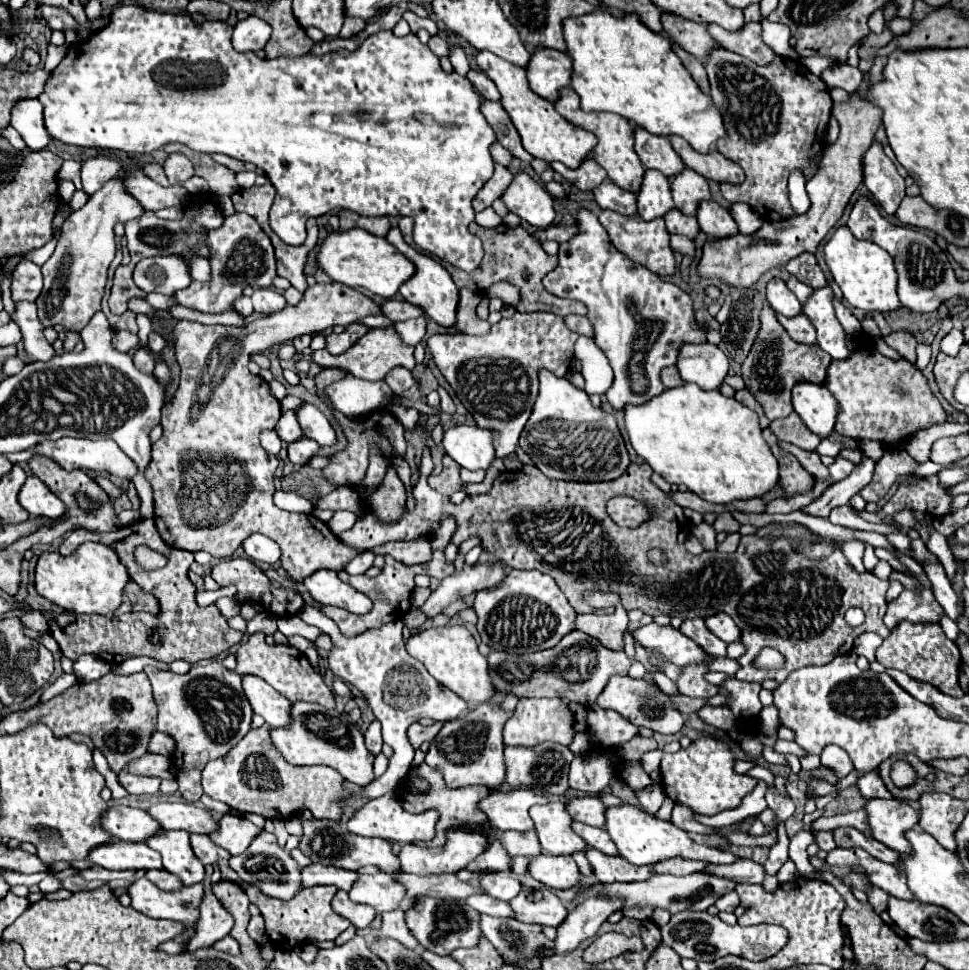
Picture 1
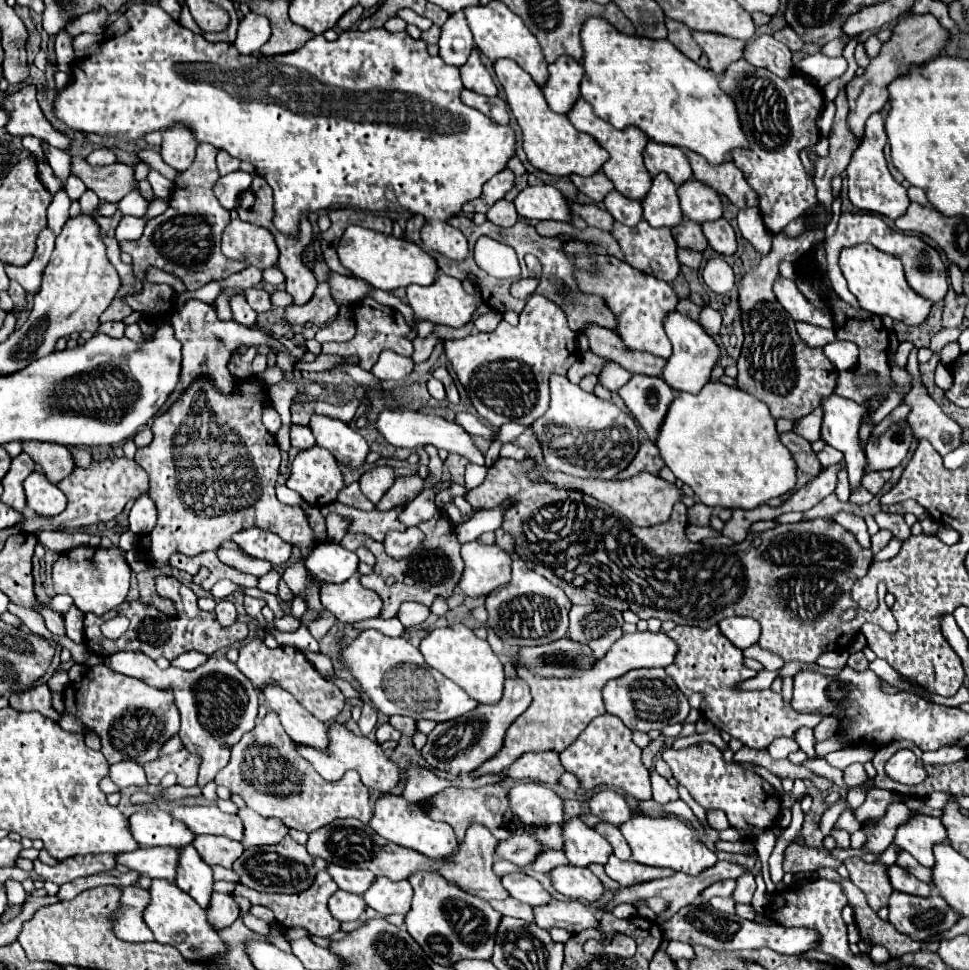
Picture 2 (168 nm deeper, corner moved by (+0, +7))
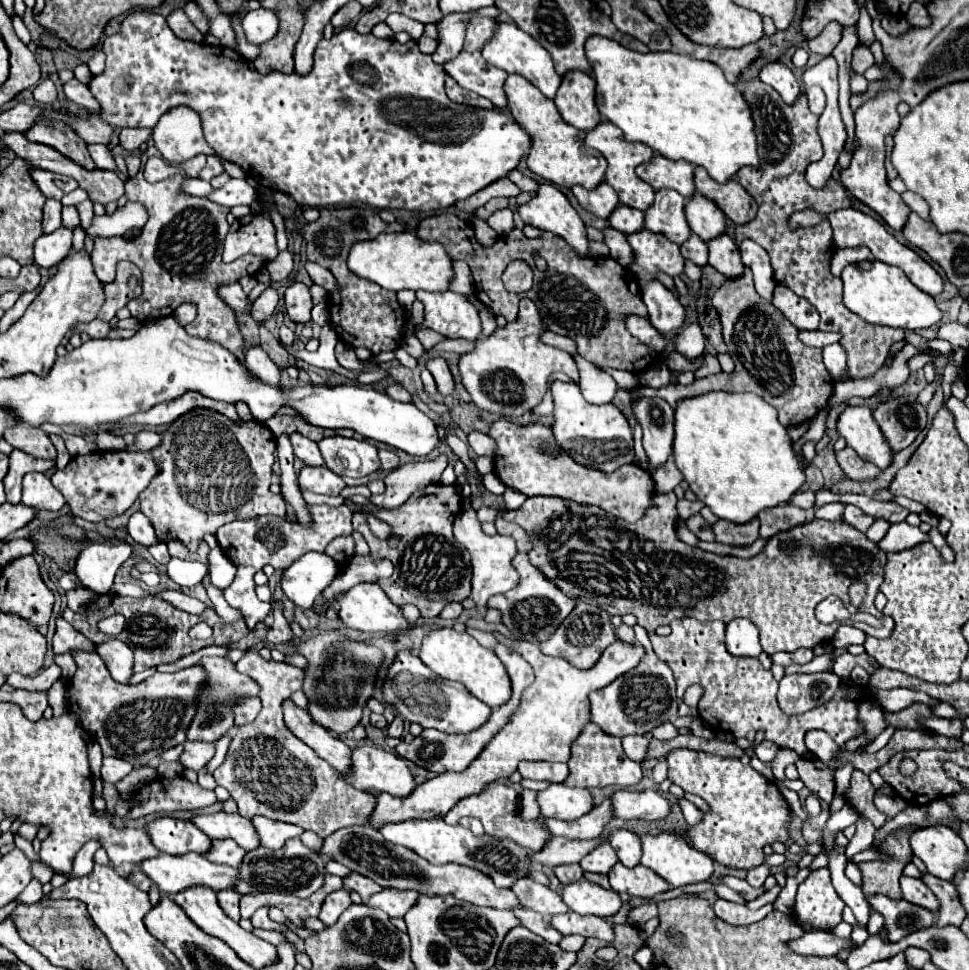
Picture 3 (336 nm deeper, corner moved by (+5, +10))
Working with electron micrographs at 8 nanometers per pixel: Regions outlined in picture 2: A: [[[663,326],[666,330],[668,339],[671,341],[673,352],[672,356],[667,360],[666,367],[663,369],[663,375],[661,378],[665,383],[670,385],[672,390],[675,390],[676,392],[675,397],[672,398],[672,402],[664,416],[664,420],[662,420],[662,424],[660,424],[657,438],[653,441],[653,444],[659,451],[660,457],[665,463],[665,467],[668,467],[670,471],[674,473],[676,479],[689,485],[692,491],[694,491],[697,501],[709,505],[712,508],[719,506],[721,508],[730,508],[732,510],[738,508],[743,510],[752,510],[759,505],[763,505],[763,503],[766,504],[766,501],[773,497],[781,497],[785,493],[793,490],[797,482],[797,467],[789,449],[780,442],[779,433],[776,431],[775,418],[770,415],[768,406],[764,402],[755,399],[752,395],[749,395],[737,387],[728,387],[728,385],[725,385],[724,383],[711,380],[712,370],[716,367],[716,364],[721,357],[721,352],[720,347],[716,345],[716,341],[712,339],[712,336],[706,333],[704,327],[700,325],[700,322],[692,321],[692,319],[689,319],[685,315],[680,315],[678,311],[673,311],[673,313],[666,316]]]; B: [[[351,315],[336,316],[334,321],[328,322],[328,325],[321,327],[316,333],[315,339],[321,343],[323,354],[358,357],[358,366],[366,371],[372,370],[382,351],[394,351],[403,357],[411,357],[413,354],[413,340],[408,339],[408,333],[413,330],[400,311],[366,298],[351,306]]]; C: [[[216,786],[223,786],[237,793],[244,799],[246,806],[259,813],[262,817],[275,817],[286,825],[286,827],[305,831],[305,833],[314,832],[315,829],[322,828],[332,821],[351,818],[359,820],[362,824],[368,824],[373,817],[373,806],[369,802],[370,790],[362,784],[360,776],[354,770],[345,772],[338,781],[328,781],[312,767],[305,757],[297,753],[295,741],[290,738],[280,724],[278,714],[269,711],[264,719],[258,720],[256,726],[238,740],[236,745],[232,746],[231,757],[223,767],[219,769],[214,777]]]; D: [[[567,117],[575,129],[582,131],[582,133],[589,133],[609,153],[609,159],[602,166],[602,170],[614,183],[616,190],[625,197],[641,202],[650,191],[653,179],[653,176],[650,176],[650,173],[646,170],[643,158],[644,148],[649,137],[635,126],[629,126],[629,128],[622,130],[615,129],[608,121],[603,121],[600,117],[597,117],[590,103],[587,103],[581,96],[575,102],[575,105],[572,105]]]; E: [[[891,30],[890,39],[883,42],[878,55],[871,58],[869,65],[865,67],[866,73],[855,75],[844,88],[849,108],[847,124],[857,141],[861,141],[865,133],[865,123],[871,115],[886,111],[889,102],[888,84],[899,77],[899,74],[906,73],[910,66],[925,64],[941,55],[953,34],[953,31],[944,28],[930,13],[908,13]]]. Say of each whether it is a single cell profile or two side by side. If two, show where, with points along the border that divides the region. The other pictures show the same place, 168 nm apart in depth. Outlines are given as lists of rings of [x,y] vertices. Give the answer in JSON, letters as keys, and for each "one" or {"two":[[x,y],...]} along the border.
{"A":{"two":[[711,380],[696,393],[683,390],[679,390],[676,393]]},"B":{"two":[[352,316],[355,324],[355,333],[352,338],[346,341],[326,341],[321,344]]},"C":"one","D":"one","E":"one"}

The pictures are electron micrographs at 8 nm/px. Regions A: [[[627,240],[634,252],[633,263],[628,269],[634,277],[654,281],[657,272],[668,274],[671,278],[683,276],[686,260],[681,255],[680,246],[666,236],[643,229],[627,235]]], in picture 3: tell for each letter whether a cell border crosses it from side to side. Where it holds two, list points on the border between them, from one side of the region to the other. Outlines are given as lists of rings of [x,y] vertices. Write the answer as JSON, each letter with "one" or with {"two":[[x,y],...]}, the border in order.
{"A":"one"}

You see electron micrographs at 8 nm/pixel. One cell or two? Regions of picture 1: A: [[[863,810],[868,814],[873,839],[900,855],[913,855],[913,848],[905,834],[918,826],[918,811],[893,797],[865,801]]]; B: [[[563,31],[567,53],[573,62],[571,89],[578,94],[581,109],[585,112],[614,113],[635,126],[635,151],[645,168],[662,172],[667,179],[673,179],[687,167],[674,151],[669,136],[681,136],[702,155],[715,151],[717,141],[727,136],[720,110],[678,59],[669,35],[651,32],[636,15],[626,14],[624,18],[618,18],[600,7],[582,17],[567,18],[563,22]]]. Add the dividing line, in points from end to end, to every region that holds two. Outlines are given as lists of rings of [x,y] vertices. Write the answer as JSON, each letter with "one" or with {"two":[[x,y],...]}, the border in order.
{"A":"one","B":{"two":[[635,127],[639,126],[651,134],[668,137]]}}

